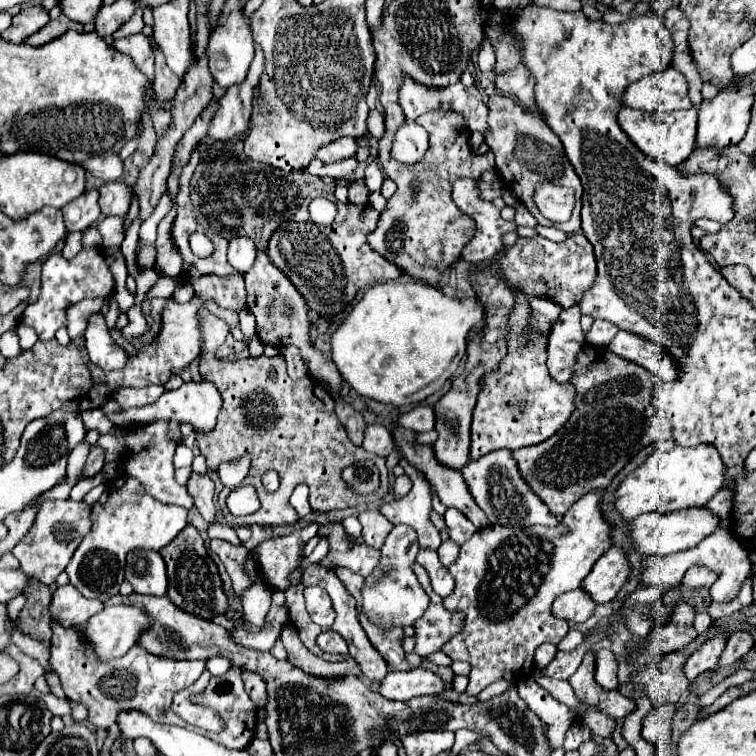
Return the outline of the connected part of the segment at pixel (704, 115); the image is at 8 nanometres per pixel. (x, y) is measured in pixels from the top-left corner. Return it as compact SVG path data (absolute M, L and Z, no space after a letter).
M739 85L733 91L721 91L715 99L703 101L699 107L699 121L697 121L697 147L723 149L737 145L745 137L751 117L751 105L753 105L753 93L749 85Z

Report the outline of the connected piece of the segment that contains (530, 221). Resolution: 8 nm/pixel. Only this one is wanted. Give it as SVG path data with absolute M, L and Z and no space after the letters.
M521 203L515 207L517 215L515 215L515 223L517 225L527 225L527 227L537 227L537 219L527 211L527 207Z

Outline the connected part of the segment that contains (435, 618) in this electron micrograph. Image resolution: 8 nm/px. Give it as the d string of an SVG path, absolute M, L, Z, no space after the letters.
M419 563L413 565L413 573L417 575L419 585L429 595L429 601L431 601L425 615L421 615L421 619L417 619L417 623L413 625L415 627L415 653L429 655L433 651L439 651L443 643L449 641L453 635L461 633L465 615L461 611L453 613L443 607L443 599L433 593L429 577Z

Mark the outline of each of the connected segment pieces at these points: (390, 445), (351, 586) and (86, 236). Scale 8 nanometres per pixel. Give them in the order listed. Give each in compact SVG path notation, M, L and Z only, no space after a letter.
M367 425L363 449L371 451L371 453L375 453L375 455L387 457L387 455L395 449L393 435L391 435L383 425Z
M335 569L337 577L343 581L343 585L347 587L347 591L357 599L357 609L361 611L361 587L365 587L365 579L361 575L355 575L349 569Z
M95 227L83 231L83 247L103 247L103 237Z

